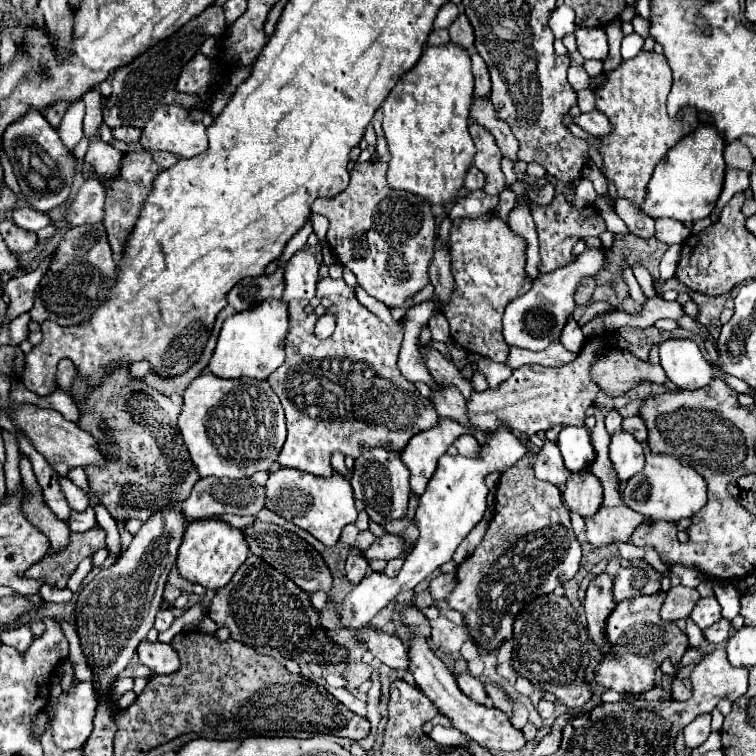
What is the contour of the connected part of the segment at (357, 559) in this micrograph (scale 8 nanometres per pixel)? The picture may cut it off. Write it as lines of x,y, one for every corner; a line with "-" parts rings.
350,548
350,554
348,554
348,560
346,560
346,576
350,582
358,584
366,572
368,572
368,560
364,560
364,556
360,556
360,550
358,548

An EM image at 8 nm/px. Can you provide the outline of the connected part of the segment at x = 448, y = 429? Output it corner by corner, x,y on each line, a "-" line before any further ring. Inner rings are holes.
442,418
438,426
418,432
418,436
412,436
412,440
406,444
404,452
400,454
404,466
410,470
410,488
414,494
422,494
428,480
432,478
438,458
446,452
446,448
460,436
468,434
466,428
462,428
458,422

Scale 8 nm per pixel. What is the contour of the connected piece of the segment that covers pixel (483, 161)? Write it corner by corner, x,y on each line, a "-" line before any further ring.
472,122
470,134
472,134
474,144
476,144
474,166
480,168
488,178
484,190
488,194
498,194
506,186
506,180
504,180
504,174
500,168
500,162
502,162
500,146
496,144
496,138
492,136
492,132
488,132
488,128
484,128
482,124

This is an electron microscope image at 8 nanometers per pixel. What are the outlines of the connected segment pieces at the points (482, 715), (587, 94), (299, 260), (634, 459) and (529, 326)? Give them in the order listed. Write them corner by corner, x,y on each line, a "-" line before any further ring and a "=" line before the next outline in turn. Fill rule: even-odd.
408,606
401,610
400,615
403,623
411,627
414,631
410,636
410,672
418,684
418,688
438,706
440,714
448,716
452,720
452,726
458,728
460,732
464,732
466,736
470,736
474,742
478,742
480,746
488,748
488,750
504,750
504,752
512,752
512,750
520,750
526,744
526,738
522,736
520,730
516,730
508,716
504,712
500,712
498,708
486,708
480,706
476,702
472,702
468,696
464,696
464,692
460,692
454,674
444,666
444,662
434,656
434,652
430,650
427,639
430,637
431,628
428,619
423,615
420,609
415,606
=
585,89
578,94
577,106
582,113
590,113
595,110
595,94
590,89
=
300,250
292,256
292,260
284,266
284,290
283,300
310,300
316,292
318,282
318,262
312,252
=
616,432
610,442
610,460
618,472
620,482
626,482
644,468
642,444
630,432
=
604,246
586,248
578,258
572,260
572,264
534,278
534,286
526,294
518,296
516,300
512,300
506,306
506,312
504,312
504,338
506,338
506,342
510,346
520,346
520,348
548,348
548,344
556,342
562,334
564,324
574,314
576,286
584,278
598,274
606,266
606,260
608,260
608,250

